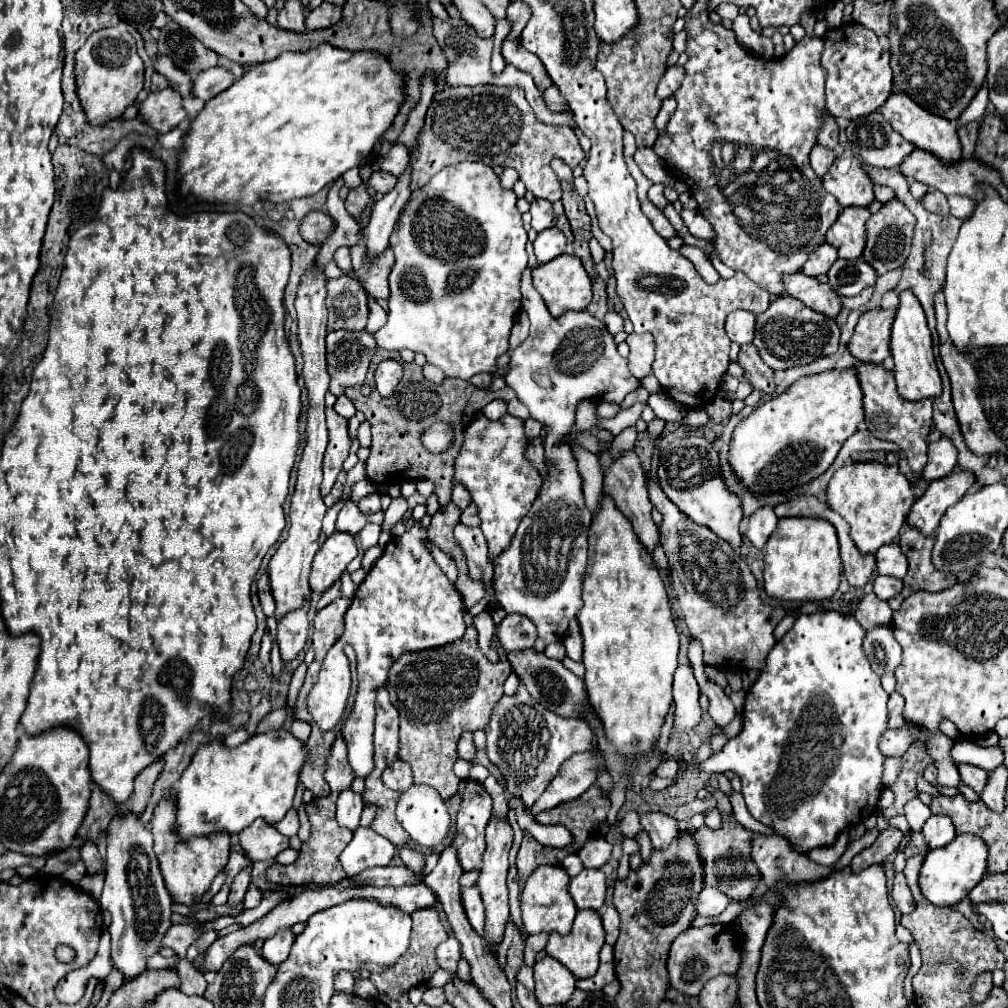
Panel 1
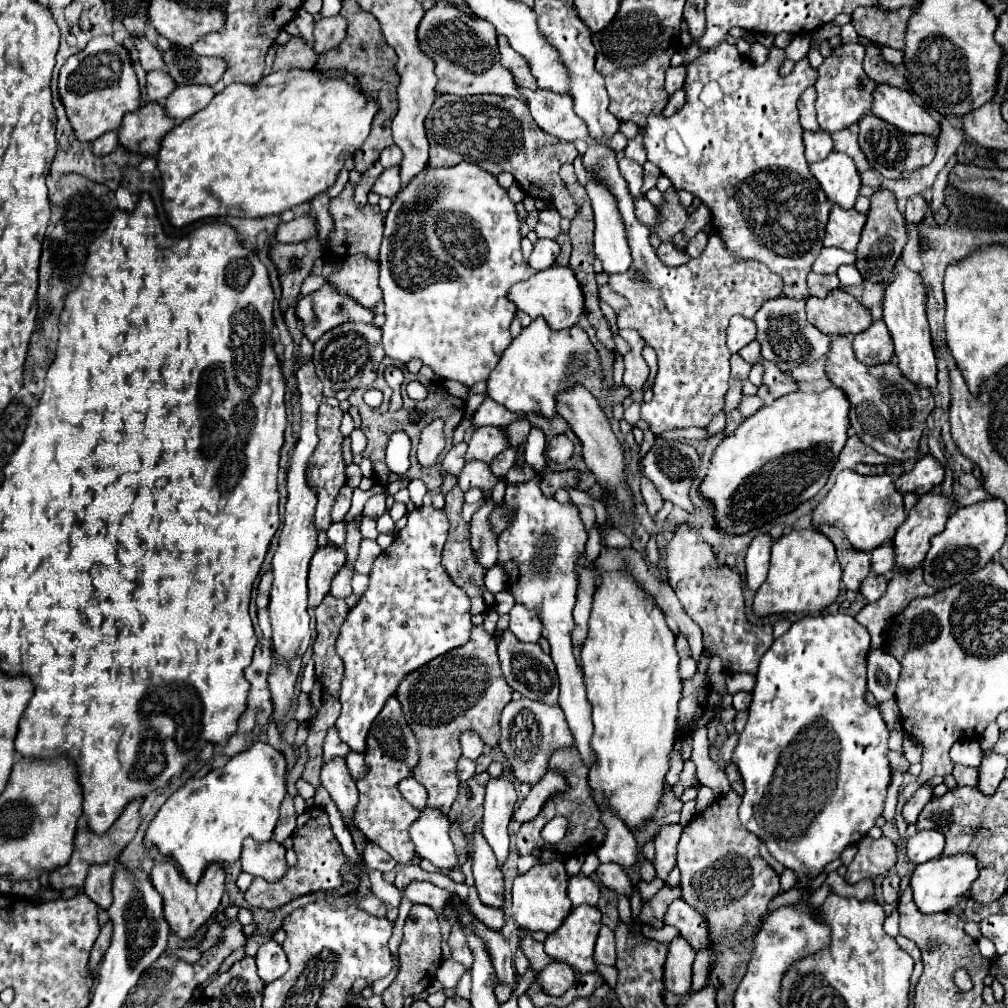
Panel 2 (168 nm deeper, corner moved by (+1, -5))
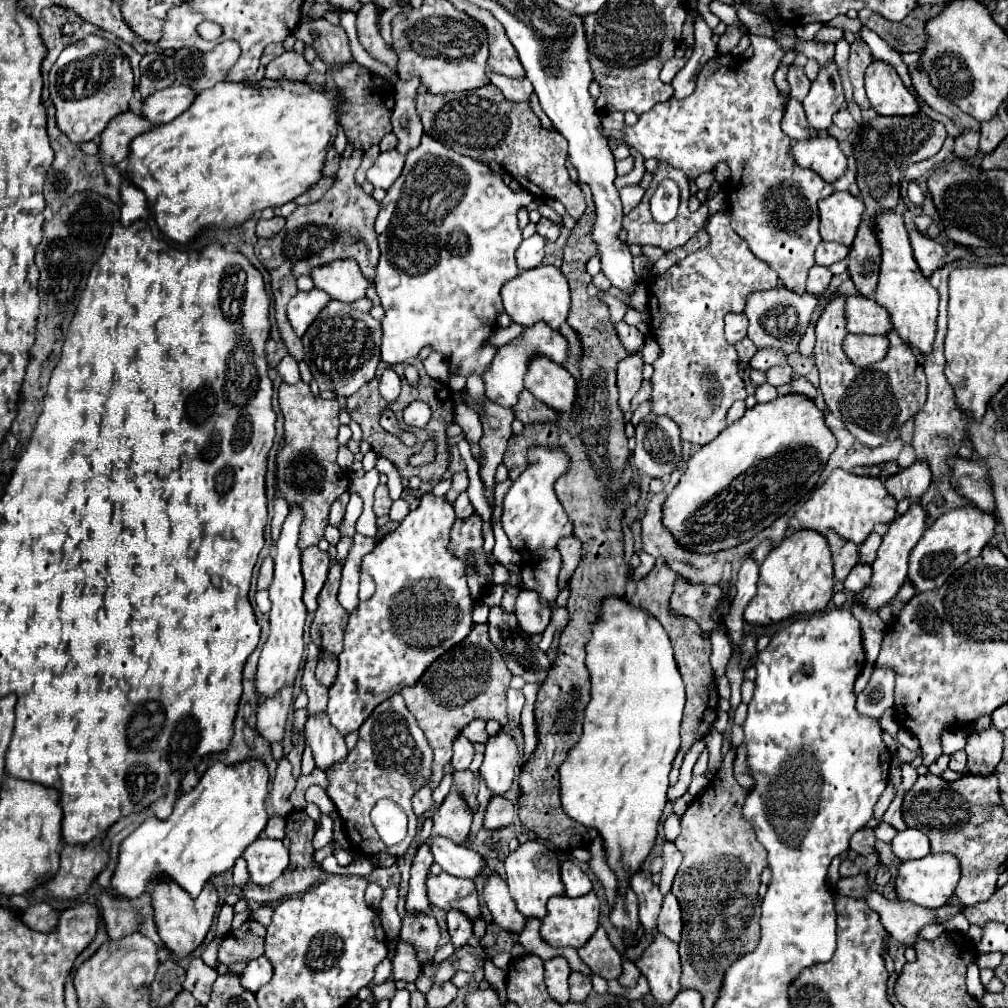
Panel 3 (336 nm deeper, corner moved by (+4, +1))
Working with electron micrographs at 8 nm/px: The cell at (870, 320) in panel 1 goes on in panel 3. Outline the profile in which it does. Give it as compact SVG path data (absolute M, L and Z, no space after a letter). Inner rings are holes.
M846 334L842 348L856 366L870 366L886 356L890 340L884 334Z

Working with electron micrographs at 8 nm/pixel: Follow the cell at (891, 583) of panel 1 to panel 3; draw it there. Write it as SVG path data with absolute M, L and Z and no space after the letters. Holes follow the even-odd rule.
M858 564L858 566L852 568L848 578L844 580L844 586L846 586L846 590L858 594L858 592L862 592L870 584L870 580L872 580L872 566Z

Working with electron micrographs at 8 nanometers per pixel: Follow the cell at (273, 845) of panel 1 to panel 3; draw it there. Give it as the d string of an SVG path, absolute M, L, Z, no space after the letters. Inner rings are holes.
M266 836L252 842L242 856L248 862L248 872L256 884L274 882L288 866L288 848L284 848L282 840L270 840Z

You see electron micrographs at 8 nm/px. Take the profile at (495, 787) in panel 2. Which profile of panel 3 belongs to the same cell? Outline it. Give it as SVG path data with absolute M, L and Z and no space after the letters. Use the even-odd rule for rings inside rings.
M500 730L494 738L486 742L484 762L480 766L480 776L490 788L492 796L502 796L510 790L516 768L520 764L516 742L506 730Z

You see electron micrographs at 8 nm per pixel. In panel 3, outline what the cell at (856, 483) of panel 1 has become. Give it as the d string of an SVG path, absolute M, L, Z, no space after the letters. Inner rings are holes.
M836 468L830 478L816 488L810 500L794 514L790 520L792 530L810 528L824 534L828 528L834 528L846 540L862 544L876 524L890 524L896 518L896 500L890 496L880 478L856 476L852 472Z

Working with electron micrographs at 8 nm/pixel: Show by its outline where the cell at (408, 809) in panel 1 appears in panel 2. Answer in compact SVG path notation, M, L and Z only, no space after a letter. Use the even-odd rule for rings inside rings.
M425 808L421 812L421 818L411 826L411 840L415 844L415 852L439 866L439 870L457 866L455 846L449 838L449 818L439 810Z

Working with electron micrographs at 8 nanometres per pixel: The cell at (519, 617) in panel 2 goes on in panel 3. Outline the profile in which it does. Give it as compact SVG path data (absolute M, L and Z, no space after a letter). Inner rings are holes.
M520 590L516 598L516 618L518 626L526 634L542 634L550 622L550 608L542 608L534 590Z

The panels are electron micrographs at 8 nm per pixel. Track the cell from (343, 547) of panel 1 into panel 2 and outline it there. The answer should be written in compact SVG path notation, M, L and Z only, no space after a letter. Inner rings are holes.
M335 546L319 548L309 564L309 608L321 604L331 588L331 580L345 564L345 552Z

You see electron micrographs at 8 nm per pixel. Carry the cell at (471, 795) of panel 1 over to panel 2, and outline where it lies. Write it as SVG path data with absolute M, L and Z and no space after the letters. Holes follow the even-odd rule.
M475 832L471 850L473 850L471 852L473 876L475 876L475 886L479 890L479 900L485 906L501 908L503 906L503 896L505 896L503 874L499 870L495 854L491 852L491 848L489 848L489 844L483 838L481 832Z

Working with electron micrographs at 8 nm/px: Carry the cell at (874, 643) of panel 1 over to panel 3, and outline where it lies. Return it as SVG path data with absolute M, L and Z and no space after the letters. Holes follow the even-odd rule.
M874 664L870 682L856 700L856 708L860 710L860 714L872 716L878 720L884 714L884 710L888 710L894 704L894 698L892 698L894 678L896 678L894 670Z

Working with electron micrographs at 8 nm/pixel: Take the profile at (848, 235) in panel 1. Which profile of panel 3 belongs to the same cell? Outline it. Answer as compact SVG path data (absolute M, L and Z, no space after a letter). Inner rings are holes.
M834 192L818 202L818 210L822 240L850 246L866 210L864 202L850 192Z

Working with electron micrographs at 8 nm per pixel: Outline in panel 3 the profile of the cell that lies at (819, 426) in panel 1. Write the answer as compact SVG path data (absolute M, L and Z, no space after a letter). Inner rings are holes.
M802 394L778 396L772 402L746 410L740 420L692 454L684 476L664 502L664 526L672 530L682 546L702 554L738 546L768 528L776 518L814 492L820 472L836 450L836 436L826 426L824 416L814 400Z

